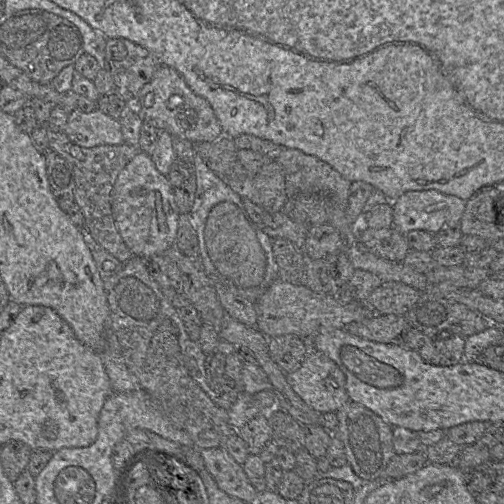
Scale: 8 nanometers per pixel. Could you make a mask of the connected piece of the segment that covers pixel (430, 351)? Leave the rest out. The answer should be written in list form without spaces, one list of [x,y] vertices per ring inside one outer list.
[[[457,334],[432,338],[418,351],[423,360],[436,366],[453,366],[464,360],[465,340]]]

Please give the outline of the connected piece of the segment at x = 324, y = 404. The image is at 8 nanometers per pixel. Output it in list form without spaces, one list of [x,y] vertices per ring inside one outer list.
[[[310,345],[310,352],[296,371],[286,373],[287,381],[293,391],[313,410],[323,414],[328,412],[336,413],[342,406],[350,401],[346,391],[346,377],[339,367],[326,355],[313,350]]]

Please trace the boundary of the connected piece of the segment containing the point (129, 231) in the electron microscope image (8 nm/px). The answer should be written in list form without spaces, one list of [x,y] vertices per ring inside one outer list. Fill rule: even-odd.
[[[138,152],[120,171],[111,192],[111,207],[115,225],[134,256],[163,255],[175,244],[180,212],[167,176],[157,170],[148,153]]]

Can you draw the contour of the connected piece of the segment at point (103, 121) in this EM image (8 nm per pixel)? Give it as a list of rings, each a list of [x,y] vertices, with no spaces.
[[[78,108],[70,112],[64,133],[74,144],[84,148],[124,143],[119,121],[97,108],[89,113]]]

